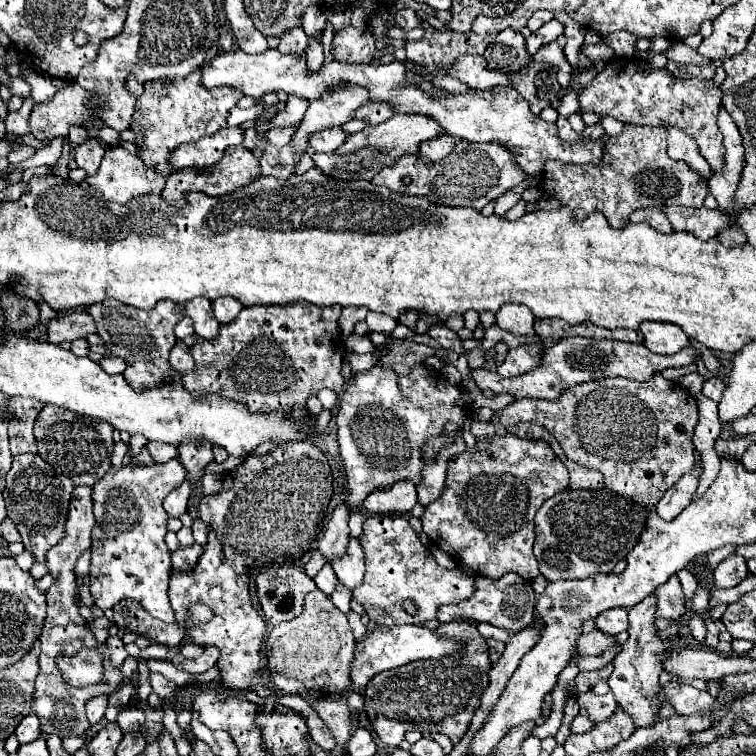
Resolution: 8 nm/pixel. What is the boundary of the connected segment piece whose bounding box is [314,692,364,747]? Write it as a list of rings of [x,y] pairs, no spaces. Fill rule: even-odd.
[[[352,692],[352,696],[338,700],[316,700],[314,710],[322,716],[322,721],[332,732],[339,747],[342,747],[352,735],[356,724],[354,714],[364,708],[364,696]]]

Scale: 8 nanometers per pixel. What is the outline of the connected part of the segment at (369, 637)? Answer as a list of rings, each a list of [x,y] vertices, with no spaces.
[[[376,626],[372,632],[366,632],[366,636],[356,642],[354,648],[354,666],[350,670],[350,680],[354,682],[356,688],[364,688],[372,676],[376,676],[382,670],[398,668],[414,660],[424,660],[424,658],[440,658],[458,652],[462,646],[454,640],[440,638],[434,630],[422,628],[422,626]]]

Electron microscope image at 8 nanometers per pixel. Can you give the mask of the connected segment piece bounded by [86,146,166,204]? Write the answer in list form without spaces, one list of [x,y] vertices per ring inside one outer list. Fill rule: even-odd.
[[[114,146],[114,148],[108,148],[106,150],[98,172],[92,174],[92,176],[88,176],[86,182],[90,182],[90,186],[94,186],[98,192],[102,192],[102,196],[108,202],[126,204],[130,198],[142,196],[142,194],[158,194],[160,196],[166,178],[160,176],[154,168],[144,168],[144,164],[140,162],[140,158],[138,156],[132,156],[122,146]]]

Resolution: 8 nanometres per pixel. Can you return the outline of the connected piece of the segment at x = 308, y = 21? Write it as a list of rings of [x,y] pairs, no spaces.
[[[312,4],[304,10],[302,14],[302,28],[306,30],[306,34],[310,38],[318,38],[322,34],[322,30],[326,28],[326,14],[320,6]]]

